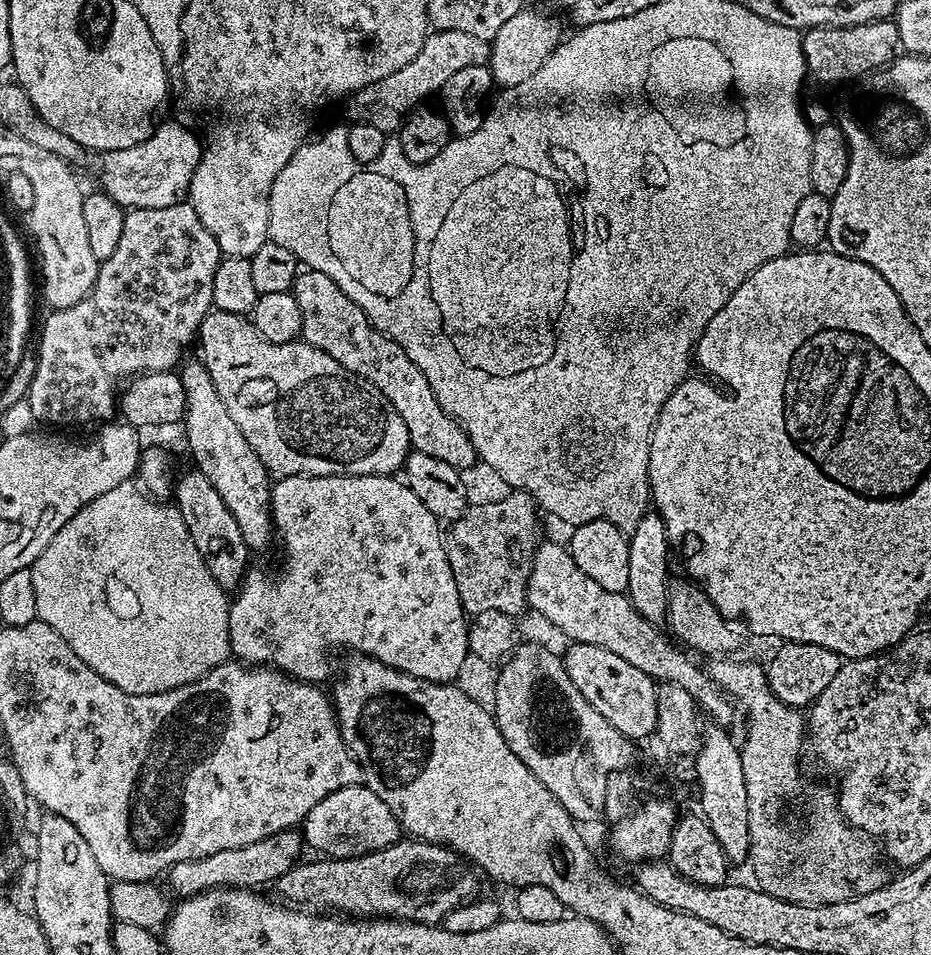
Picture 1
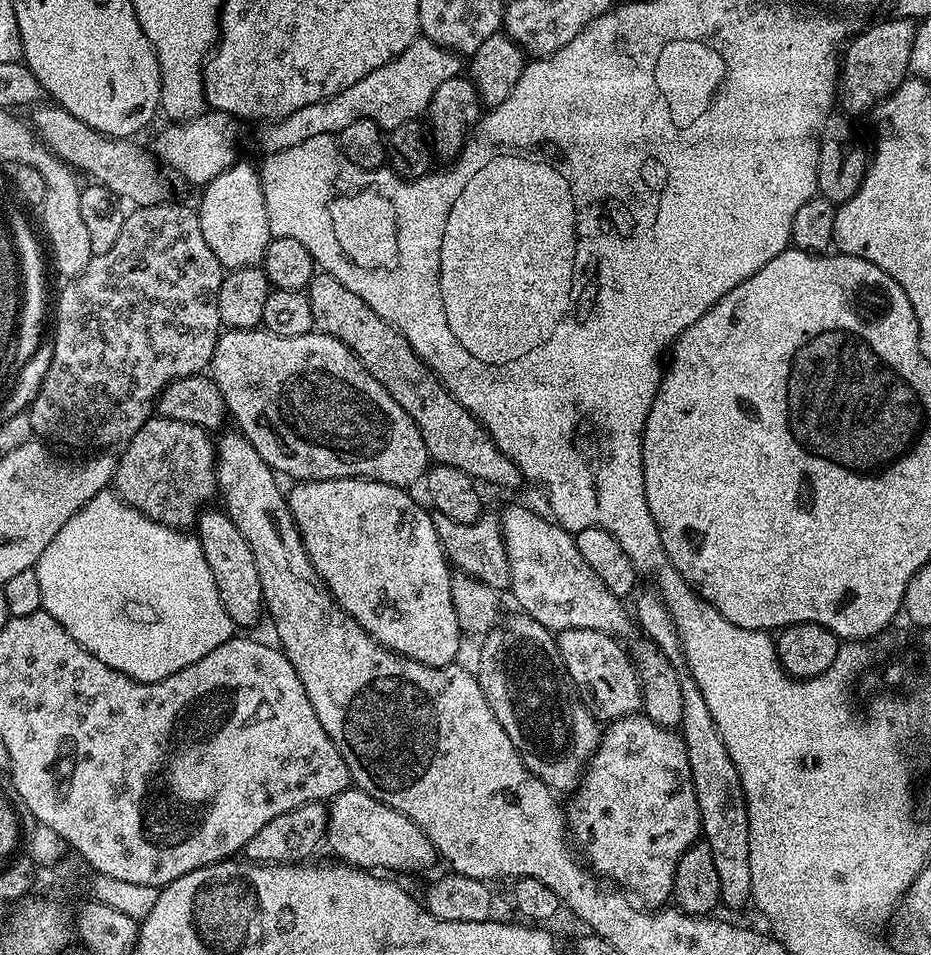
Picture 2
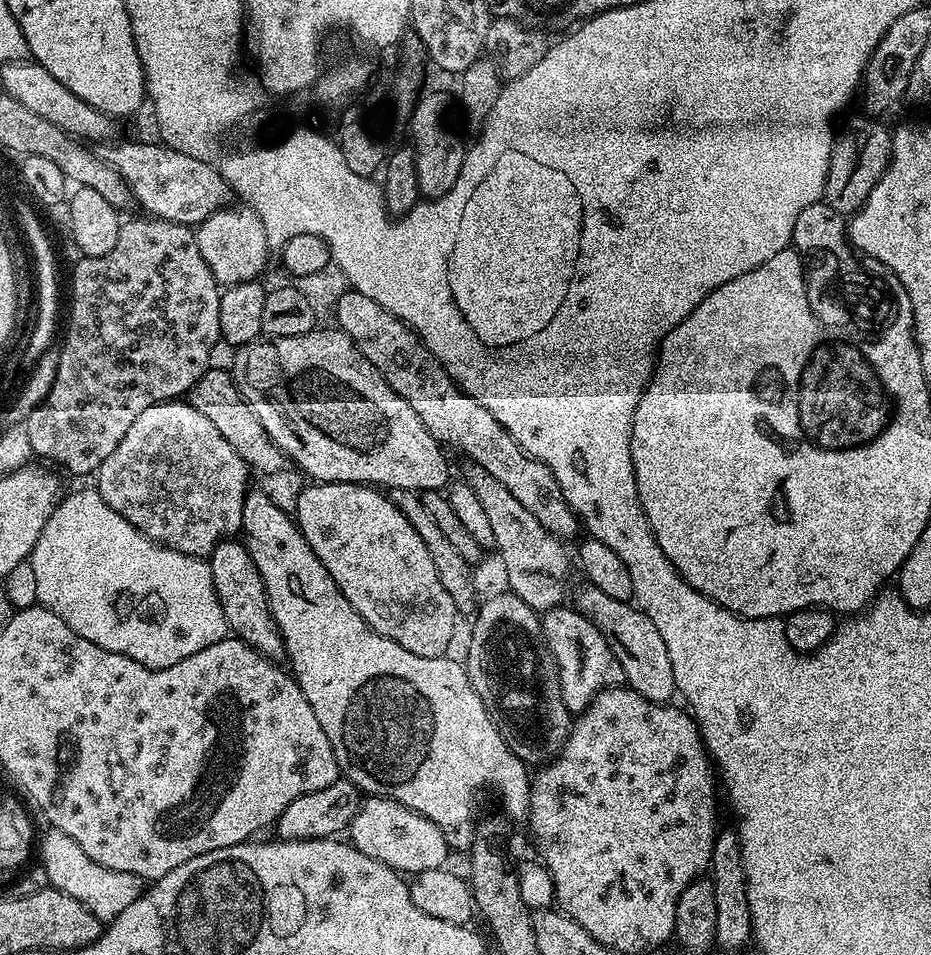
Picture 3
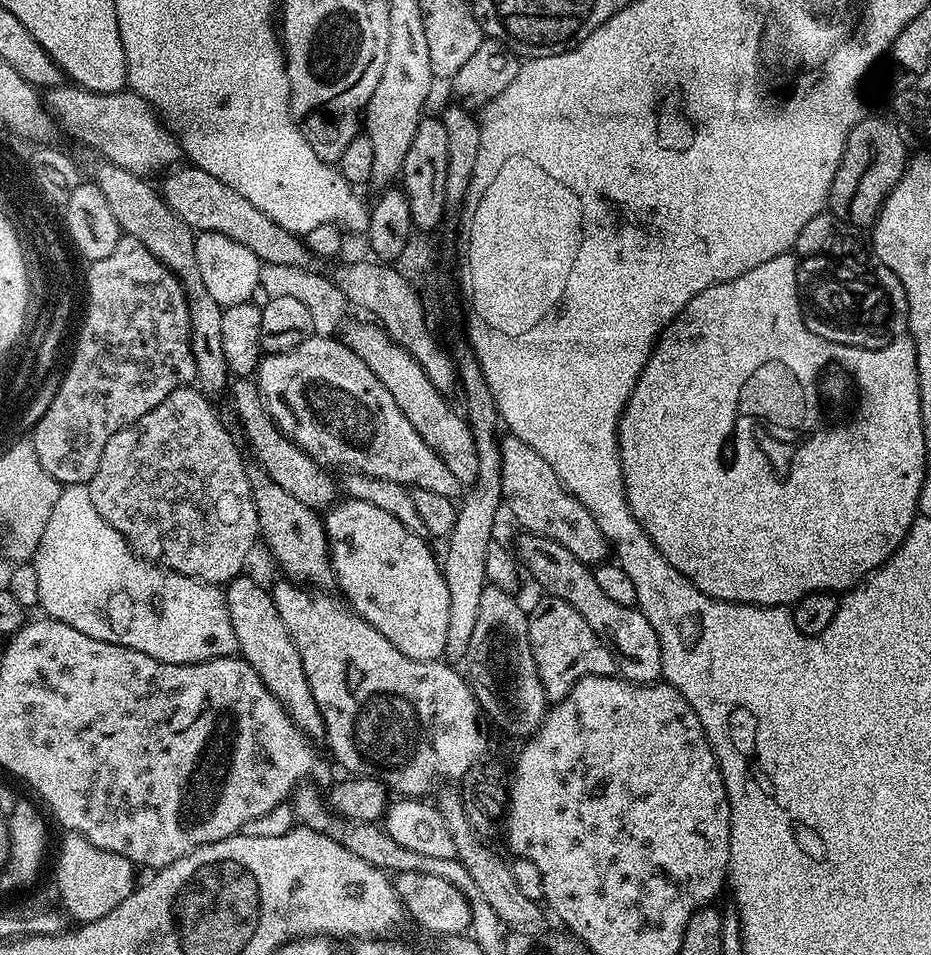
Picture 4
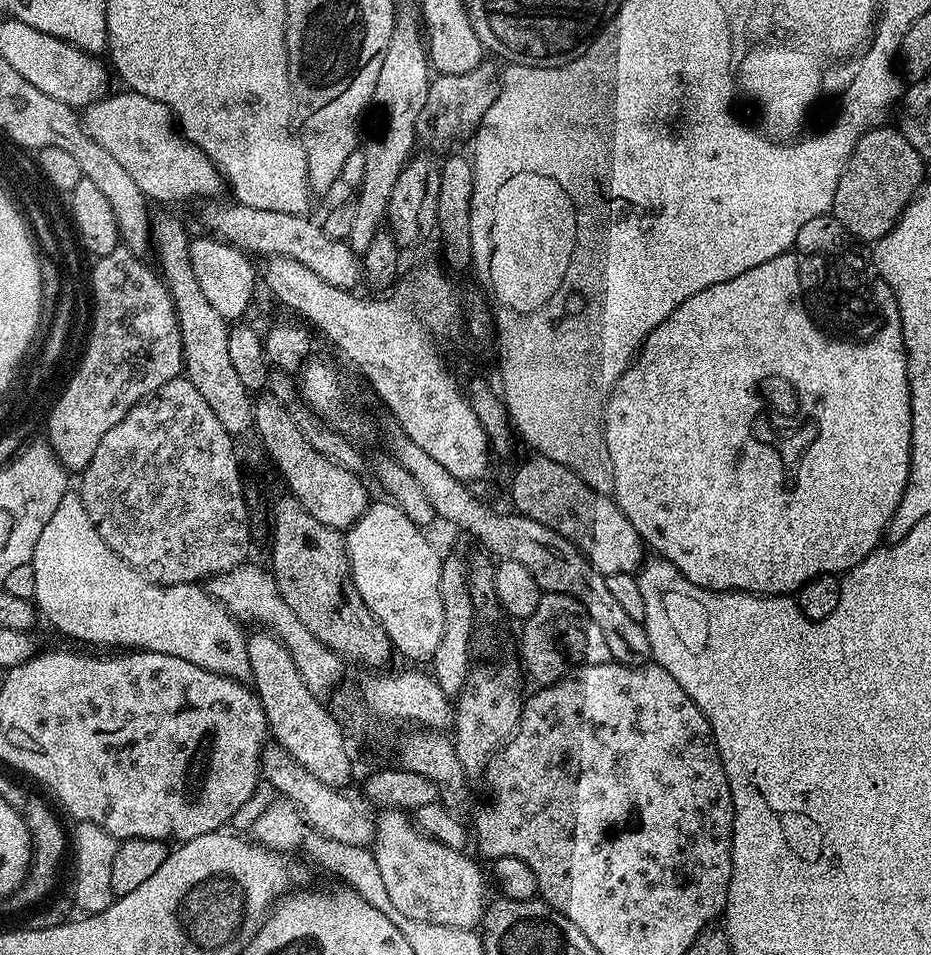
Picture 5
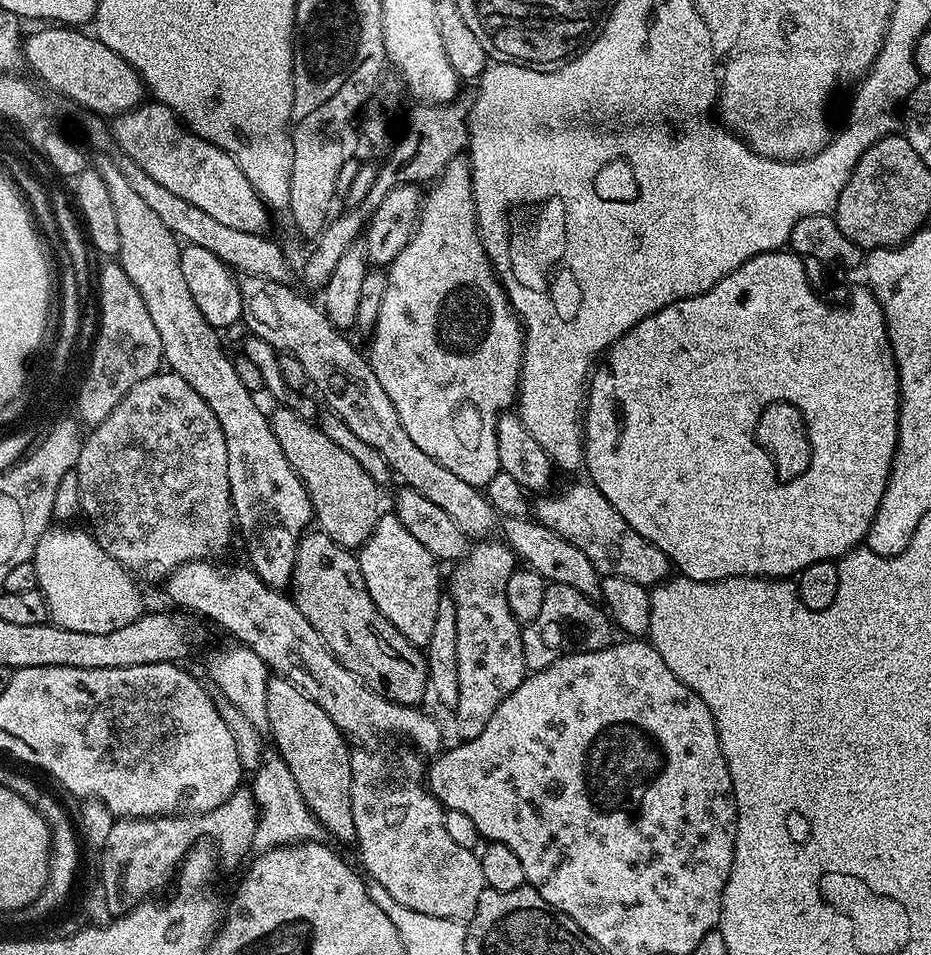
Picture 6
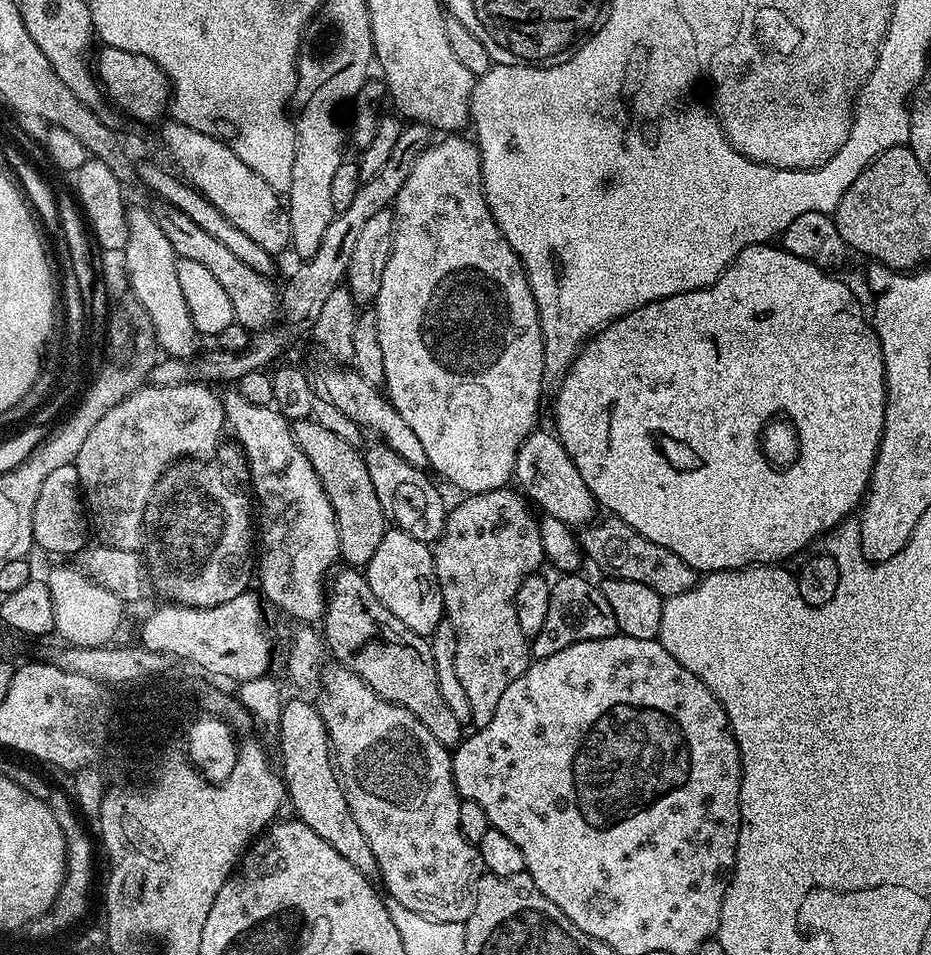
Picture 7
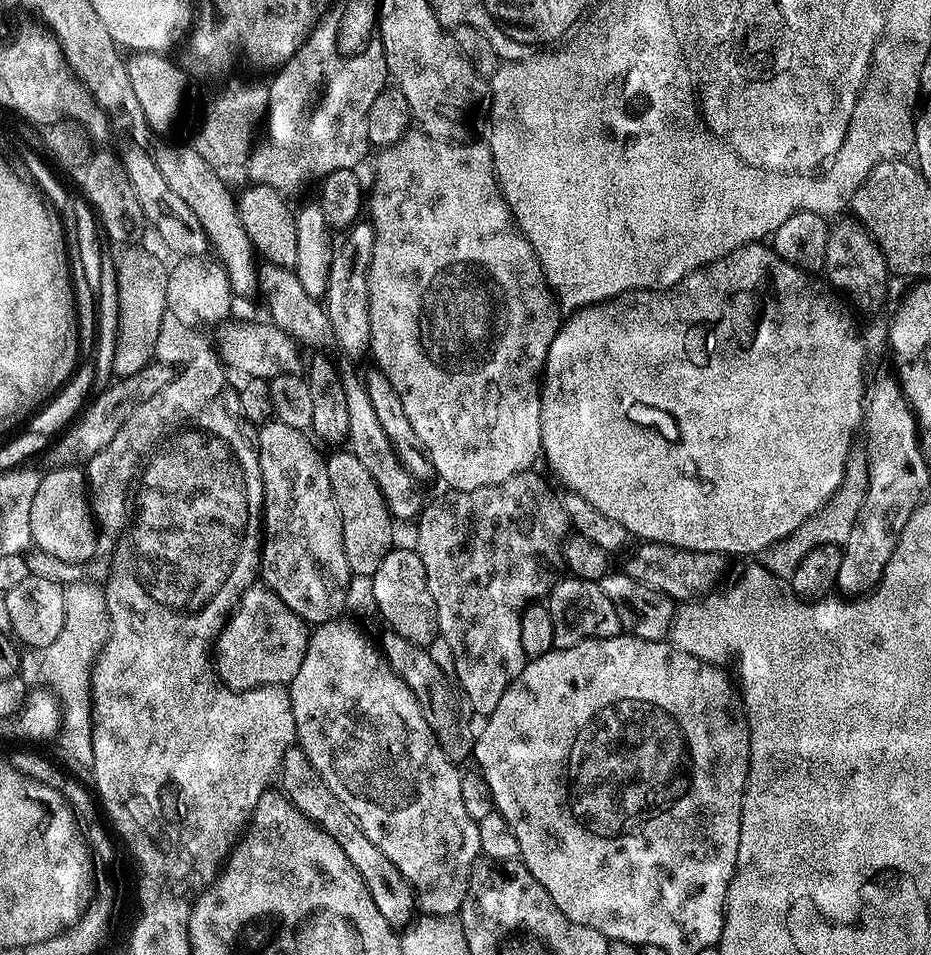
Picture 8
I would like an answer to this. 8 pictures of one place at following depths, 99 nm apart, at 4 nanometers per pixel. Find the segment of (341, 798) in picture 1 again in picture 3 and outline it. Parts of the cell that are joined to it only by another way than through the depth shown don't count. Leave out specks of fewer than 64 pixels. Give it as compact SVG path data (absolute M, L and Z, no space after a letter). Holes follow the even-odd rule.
M368 796L346 829L347 839L362 854L380 860L401 874L419 874L447 865L450 849L444 831L430 818L383 796Z

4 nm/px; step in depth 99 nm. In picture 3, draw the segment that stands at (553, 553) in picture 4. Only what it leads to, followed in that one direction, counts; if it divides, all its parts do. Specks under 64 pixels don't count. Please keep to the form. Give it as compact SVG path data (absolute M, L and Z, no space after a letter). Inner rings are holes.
M584 582L576 592L574 607L581 612L606 638L618 666L622 666L627 687L634 689L642 698L655 704L667 704L677 695L674 682L674 669L670 666L670 654L662 634L654 627L654 622L635 603L626 600L615 600L610 594L598 590L598 586Z

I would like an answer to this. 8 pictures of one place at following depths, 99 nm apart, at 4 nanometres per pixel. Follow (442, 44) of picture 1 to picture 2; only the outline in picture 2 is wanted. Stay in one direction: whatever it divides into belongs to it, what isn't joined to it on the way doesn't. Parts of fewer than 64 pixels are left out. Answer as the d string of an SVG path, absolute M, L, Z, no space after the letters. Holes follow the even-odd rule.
M417 38L402 50L386 66L378 66L378 70L370 70L366 78L358 78L354 86L346 86L338 94L327 100L313 102L302 109L294 111L280 120L264 122L256 132L256 144L264 154L290 150L294 146L302 146L306 138L318 138L318 134L336 136L346 126L359 120L369 120L378 127L391 130L402 126L402 122L421 119L428 111L430 98L434 98L434 90L442 86L449 78L461 75L461 57L449 48L438 46L434 42Z

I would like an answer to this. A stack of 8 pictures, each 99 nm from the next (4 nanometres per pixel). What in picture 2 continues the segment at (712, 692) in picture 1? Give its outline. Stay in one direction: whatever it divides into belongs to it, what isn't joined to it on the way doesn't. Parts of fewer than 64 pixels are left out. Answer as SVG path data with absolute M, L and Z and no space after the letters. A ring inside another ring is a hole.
M515 502L499 513L506 554L510 562L510 593L521 613L559 634L566 630L598 630L607 636L625 638L634 631L634 616L624 609L625 601L606 590L602 578L590 570L578 554L573 533Z

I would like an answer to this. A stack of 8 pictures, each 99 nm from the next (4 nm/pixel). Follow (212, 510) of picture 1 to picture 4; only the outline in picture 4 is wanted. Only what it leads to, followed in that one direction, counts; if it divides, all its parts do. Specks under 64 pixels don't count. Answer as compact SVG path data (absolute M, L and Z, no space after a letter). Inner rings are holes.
M241 574L228 581L223 594L230 610L230 626L234 626L238 655L247 664L254 666L254 674L258 674L270 694L274 694L274 698L284 704L288 717L300 731L310 738L323 737L324 723L318 702L314 702L314 694L310 694L310 682L306 682L306 670L302 670L298 646L294 646L290 630L286 630L286 622L282 622L274 606L271 591L267 587L263 588L258 581L251 580L247 574Z

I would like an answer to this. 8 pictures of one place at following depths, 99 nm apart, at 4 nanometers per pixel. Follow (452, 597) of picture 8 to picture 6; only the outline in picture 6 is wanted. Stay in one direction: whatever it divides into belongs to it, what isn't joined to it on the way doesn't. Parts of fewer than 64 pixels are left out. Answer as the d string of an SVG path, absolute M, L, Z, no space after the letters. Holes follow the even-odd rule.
M484 538L473 543L463 560L455 565L452 581L447 581L447 591L454 598L458 614L458 702L454 709L456 732L461 741L478 738L486 730L486 722L502 706L502 702L524 681L528 672L526 658L522 654L522 625L512 616L507 605L506 588L512 572L518 568L518 557L507 543L496 538Z

